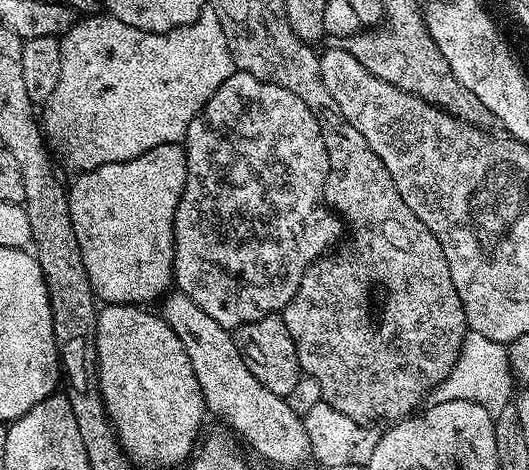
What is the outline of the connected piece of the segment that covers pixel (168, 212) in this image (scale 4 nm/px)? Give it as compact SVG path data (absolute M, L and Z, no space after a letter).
M182 143L166 144L157 146L129 162L113 162L105 166L97 166L88 172L78 173L74 177L75 181L70 181L67 189L69 198L69 214L73 218L73 234L77 234L77 242L81 246L81 258L85 258L85 270L89 274L91 289L96 297L104 305L108 304L134 304L136 306L150 305L150 300L162 301L163 297L172 291L175 279L175 215L177 206L181 202L181 194L185 190L187 181L187 150Z

